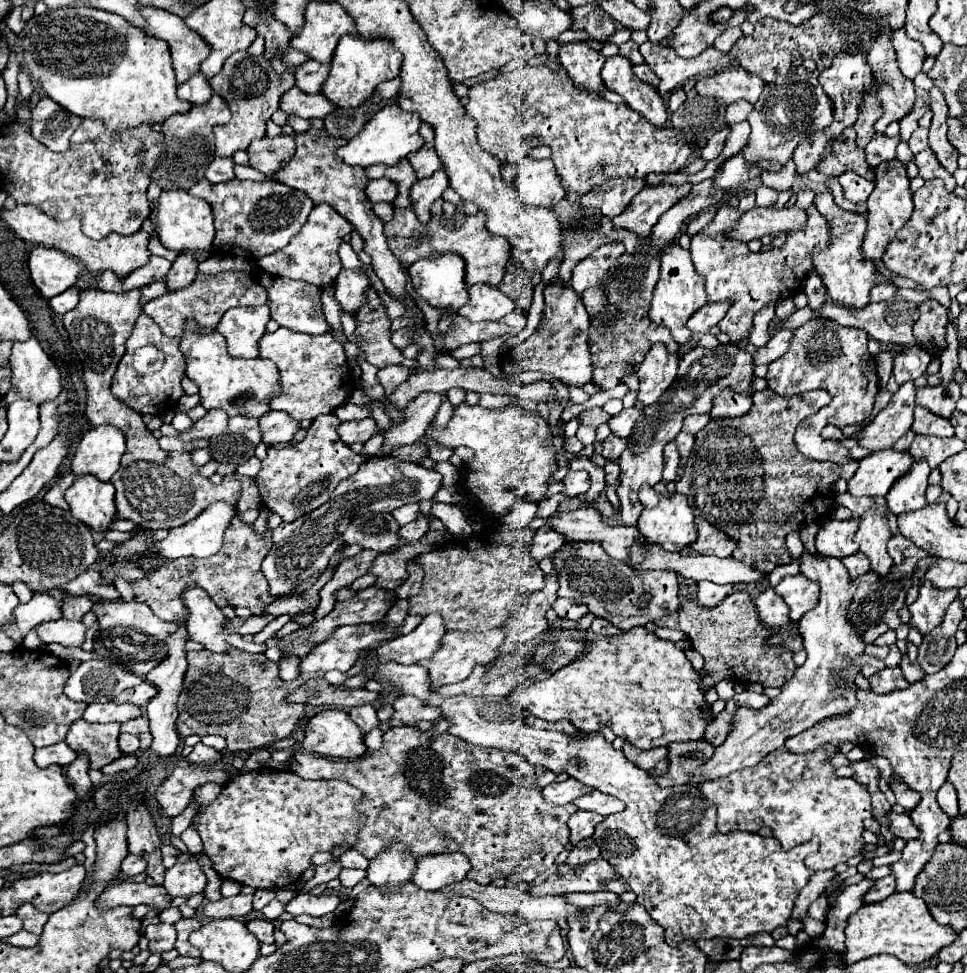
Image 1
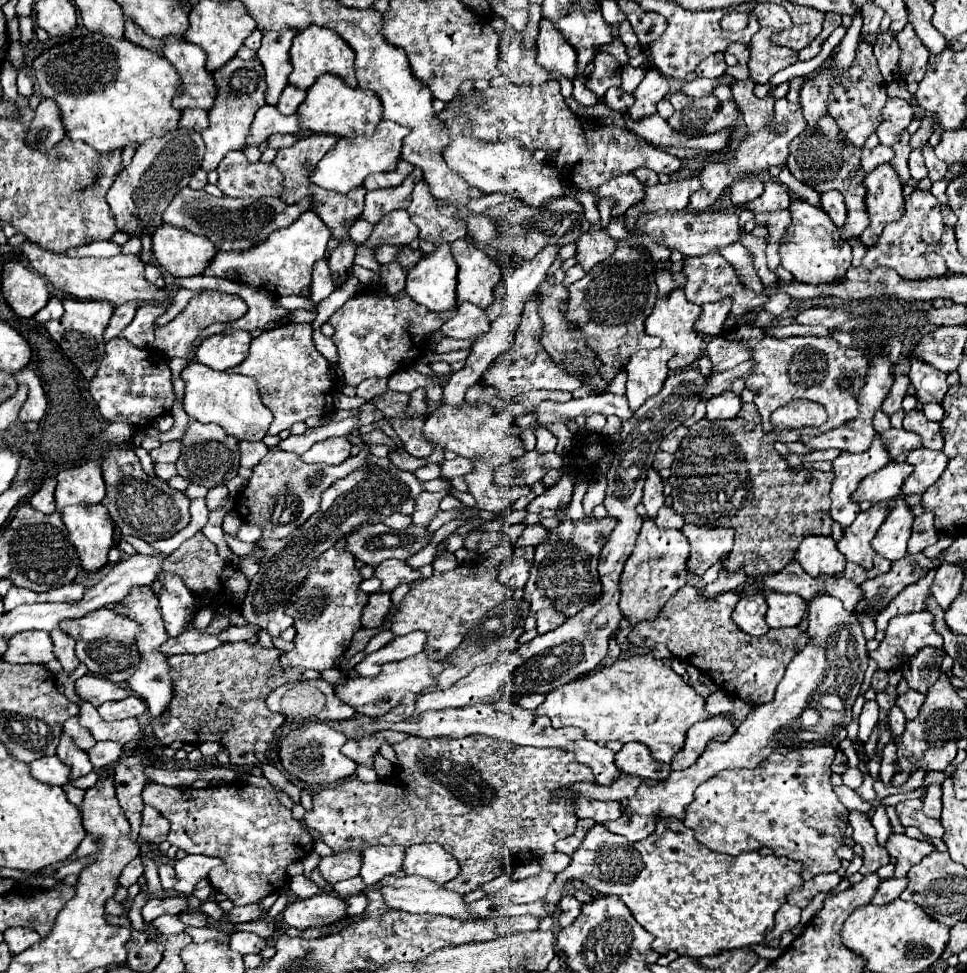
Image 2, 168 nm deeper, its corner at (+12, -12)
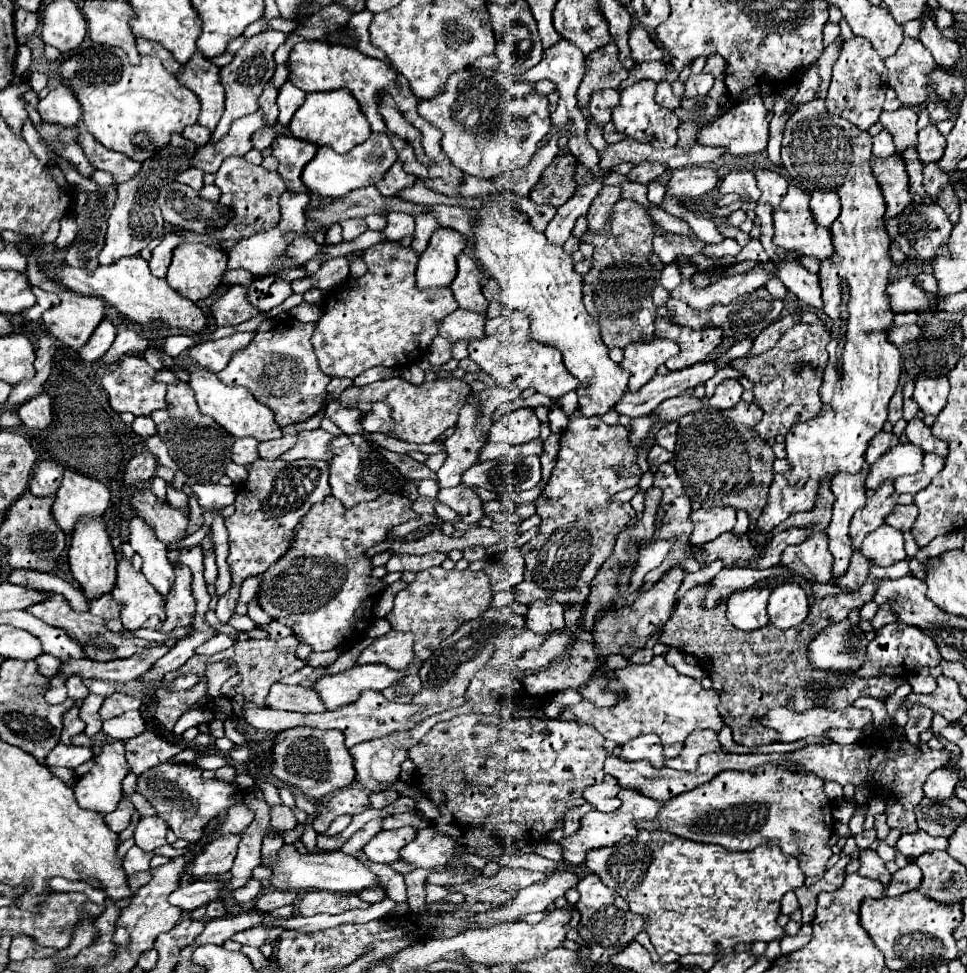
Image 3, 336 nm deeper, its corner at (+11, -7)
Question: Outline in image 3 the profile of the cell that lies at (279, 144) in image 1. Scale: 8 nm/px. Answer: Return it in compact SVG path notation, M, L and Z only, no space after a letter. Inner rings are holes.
M228 157L222 167L216 171L216 181L214 181L222 195L220 201L224 205L230 205L230 213L234 213L234 225L228 225L222 233L226 239L244 239L254 233L272 229L278 219L280 219L280 197L286 191L286 185L278 171L268 171L262 165L252 165L244 157Z

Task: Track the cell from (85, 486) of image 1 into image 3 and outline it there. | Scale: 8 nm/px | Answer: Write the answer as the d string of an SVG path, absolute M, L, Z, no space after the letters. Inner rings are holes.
M80 517L78 525L74 527L72 537L70 537L70 549L68 549L70 571L72 571L74 579L80 583L86 599L108 593L116 581L118 559L116 559L112 543L110 543L110 535L106 531L108 529L106 529L106 523L102 517Z

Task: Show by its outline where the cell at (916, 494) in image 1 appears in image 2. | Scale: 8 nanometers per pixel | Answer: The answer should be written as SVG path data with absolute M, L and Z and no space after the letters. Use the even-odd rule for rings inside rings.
M903 496L891 498L889 502L893 502L895 508L889 512L887 520L877 530L875 538L871 540L871 546L879 556L887 558L889 562L895 562L901 560L907 552L907 540L911 536L913 516Z

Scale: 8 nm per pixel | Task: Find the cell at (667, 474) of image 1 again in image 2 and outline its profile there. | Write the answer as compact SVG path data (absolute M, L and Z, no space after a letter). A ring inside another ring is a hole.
M649 470L647 480L645 480L645 488L643 488L643 500L641 504L647 510L647 520L655 520L657 510L665 504L665 496L663 496L663 480L659 476L659 472Z

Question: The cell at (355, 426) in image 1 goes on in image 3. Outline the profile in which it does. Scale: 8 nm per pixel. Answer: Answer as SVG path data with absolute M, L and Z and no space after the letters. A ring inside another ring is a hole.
M324 429L302 431L298 435L298 443L280 457L284 461L294 461L294 459L324 459L324 461L330 461L334 457L334 451L328 445L332 439L334 439L334 435L330 435Z

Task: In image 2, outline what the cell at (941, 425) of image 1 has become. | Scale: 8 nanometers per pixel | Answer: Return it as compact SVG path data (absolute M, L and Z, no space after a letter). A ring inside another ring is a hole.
M887 430L881 434L881 440L885 442L885 448L889 450L889 456L891 458L897 458L901 452L909 452L909 450L915 450L915 448L921 448L921 438L913 432L907 432L907 430Z

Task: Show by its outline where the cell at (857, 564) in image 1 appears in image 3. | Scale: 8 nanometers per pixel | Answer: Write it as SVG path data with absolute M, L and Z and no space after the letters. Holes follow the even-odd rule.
M854 551L848 571L838 577L838 585L842 585L844 589L858 589L868 579L872 567L872 561L866 561L866 557L862 557L860 551Z

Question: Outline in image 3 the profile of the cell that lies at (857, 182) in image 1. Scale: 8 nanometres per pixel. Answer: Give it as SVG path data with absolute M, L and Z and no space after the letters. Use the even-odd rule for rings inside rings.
M814 191L812 193L812 201L810 201L810 209L814 213L814 219L822 225L822 227L830 227L840 213L840 197L836 193L824 193L824 191Z

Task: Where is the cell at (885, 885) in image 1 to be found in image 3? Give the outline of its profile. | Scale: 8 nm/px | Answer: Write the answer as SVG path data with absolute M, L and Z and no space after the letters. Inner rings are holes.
M914 863L906 865L904 869L898 869L898 871L892 875L890 883L886 885L884 895L896 897L896 895L902 895L902 893L906 893L906 891L914 891L914 889L920 885L920 879L922 879L920 875L922 875L922 871L920 871L918 865L914 865Z

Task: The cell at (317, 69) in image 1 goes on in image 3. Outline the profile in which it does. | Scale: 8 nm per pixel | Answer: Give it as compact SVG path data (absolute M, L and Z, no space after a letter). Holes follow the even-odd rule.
M286 81L280 87L280 95L278 95L278 107L280 107L280 115L278 115L278 123L280 125L288 125L292 115L298 111L298 107L302 105L302 101L306 99L306 93L302 89L298 89L296 85L292 85L290 81Z

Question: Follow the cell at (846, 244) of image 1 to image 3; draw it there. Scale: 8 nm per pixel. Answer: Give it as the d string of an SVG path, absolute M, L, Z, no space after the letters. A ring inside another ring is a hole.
M788 187L788 193L780 207L774 209L774 245L784 251L794 251L802 255L816 257L818 261L824 261L834 255L834 239L830 235L830 229L816 223L812 209L810 209L810 195L798 187Z

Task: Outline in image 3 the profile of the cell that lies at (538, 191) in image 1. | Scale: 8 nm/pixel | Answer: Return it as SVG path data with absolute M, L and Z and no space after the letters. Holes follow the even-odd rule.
M464 69L450 77L442 97L426 99L418 105L418 113L442 131L440 147L448 159L466 175L478 179L494 179L508 171L530 165L536 143L550 131L548 99L538 97L532 83L514 83L510 75L490 69ZM514 117L530 117L530 129L490 129L484 131L484 121L512 121Z

